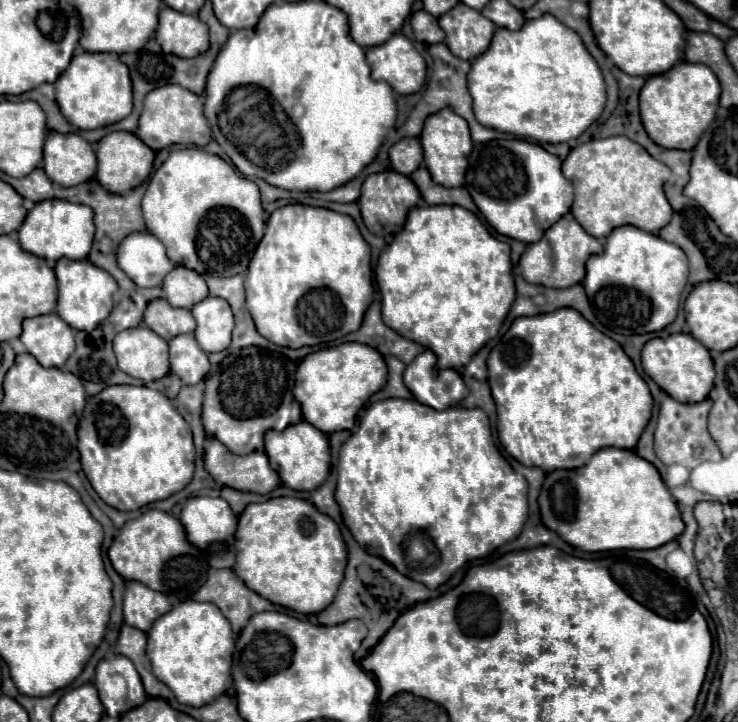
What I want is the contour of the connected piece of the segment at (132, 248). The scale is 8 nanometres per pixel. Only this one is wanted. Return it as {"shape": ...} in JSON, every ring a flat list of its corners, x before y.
{"shape":[[150,232,128,234,118,246,116,262,140,288,160,286,164,276,174,268,164,244]]}

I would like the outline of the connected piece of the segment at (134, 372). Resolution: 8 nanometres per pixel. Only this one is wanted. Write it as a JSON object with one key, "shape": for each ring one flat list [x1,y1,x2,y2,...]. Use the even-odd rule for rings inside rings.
{"shape":[[146,326,118,332,114,338,114,354,122,372,144,382,158,380,170,370,168,342]]}

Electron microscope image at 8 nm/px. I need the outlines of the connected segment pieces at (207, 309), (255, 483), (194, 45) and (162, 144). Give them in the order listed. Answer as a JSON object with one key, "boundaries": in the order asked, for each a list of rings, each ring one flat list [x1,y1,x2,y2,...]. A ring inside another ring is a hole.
{"boundaries":[[[208,296,192,308,192,316,196,320,194,336,204,352,222,352,228,348,234,316,226,300]],[[206,438,206,442,204,442,204,468,220,486,230,486,230,488,242,490,242,492,268,494,280,484,278,474,276,474,276,470,270,468,270,462,266,460,264,452,252,452,246,456,236,456,216,438]],[[166,6,160,10,156,42,166,54,194,58,208,50,208,26,194,14,182,14]],[[166,84,156,88,154,92,148,92,144,98,144,110,138,122,138,130,134,132,148,148,154,152,168,148,172,144,182,144,182,146,204,146,210,142,212,132,208,126,208,120,204,116,204,100,202,96,192,94,190,90,178,86,178,84]]]}

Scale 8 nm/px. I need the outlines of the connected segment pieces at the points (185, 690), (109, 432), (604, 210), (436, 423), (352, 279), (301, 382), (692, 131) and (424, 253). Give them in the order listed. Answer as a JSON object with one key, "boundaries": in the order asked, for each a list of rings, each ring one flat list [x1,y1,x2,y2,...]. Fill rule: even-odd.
{"boundaries":[[[188,600,188,602,178,604,176,608,172,608,168,614,160,616,154,622,154,626,148,632,146,656,152,662,152,670,154,670,156,678,172,688,172,692,176,694,176,700,180,704,202,706,232,686,232,676,230,676,232,650,234,650,234,640,232,640,230,622,226,620,226,616,222,616,222,612,218,612,218,608,214,608,214,604,210,604,210,602,202,604,202,602]],[[110,386,110,388,104,388,102,392,98,392,96,396,88,398,88,404,82,412,82,418,78,422,78,452,80,452,80,464,82,464,82,470,88,478,88,482,92,484,92,488,98,492,98,496,112,508,116,510,138,510,150,502,156,502,156,500,164,500,176,492,180,492,190,480,192,480,192,474,194,474,194,444,192,444,192,432,190,432,190,426,186,424,186,420,178,414,178,410,174,408,174,404,170,402,170,398,166,398,162,392,158,390,152,390,152,388,146,388,146,386]],[[626,136,584,142,576,146,562,164,562,174,574,184,576,192,570,212,594,238,608,236,624,224,652,234,664,228,672,216,672,208,662,190,668,172,662,162,654,160,640,144,626,140]],[[388,398,388,400,380,400,380,402,374,402,370,408,364,410,362,418,360,418,360,426,358,426,358,432,354,432,354,436,350,436,342,448,340,448,340,454,338,458,338,464,336,466,338,474,335,500,342,510,342,518,344,518,344,524,348,526,348,530,352,532,352,536,356,538,356,542,372,556,378,556,382,560,386,560,388,564,392,564,396,570,404,570,406,572,406,566,402,562,402,542,408,534,412,534,414,530,424,530,436,544,438,552,440,552,440,564,436,568,436,580,422,580,428,584,428,588,438,588,440,584,444,584,458,568,462,568,466,562,470,560,478,560,478,558,484,558,488,556,492,550,496,550,498,546,514,540,526,518,528,518,528,502,526,502,526,492,528,492,528,484,526,484,526,478,524,476,518,476,510,464,504,460,504,456,500,454,500,450,496,448,494,444,494,438,492,438,492,430,490,430,490,422,488,422,488,416,480,410,480,408,464,408,460,406,452,406,438,412,430,406,424,406,416,400,402,400,402,398]],[[288,204,270,214,264,238,248,264,244,288,246,308,258,332,270,342,288,348,334,342,360,328,364,312,374,298,370,248,350,216,328,208]],[[346,342,336,348,326,348,308,354,296,370,292,394,302,406,304,420,314,424,324,434,332,434,338,430,350,430,356,422,358,410,384,384,386,362,382,354,366,344]],[[678,62,664,74,650,76,640,90,640,116,650,140,662,148,692,150,702,132,714,120,720,84,704,64]],[[416,206,408,212,404,228,380,254,376,284,382,294,382,320,400,336,422,344,438,358,440,368,464,368,470,358,492,340,506,318,514,298,510,246,496,240,476,214,460,206]]]}

